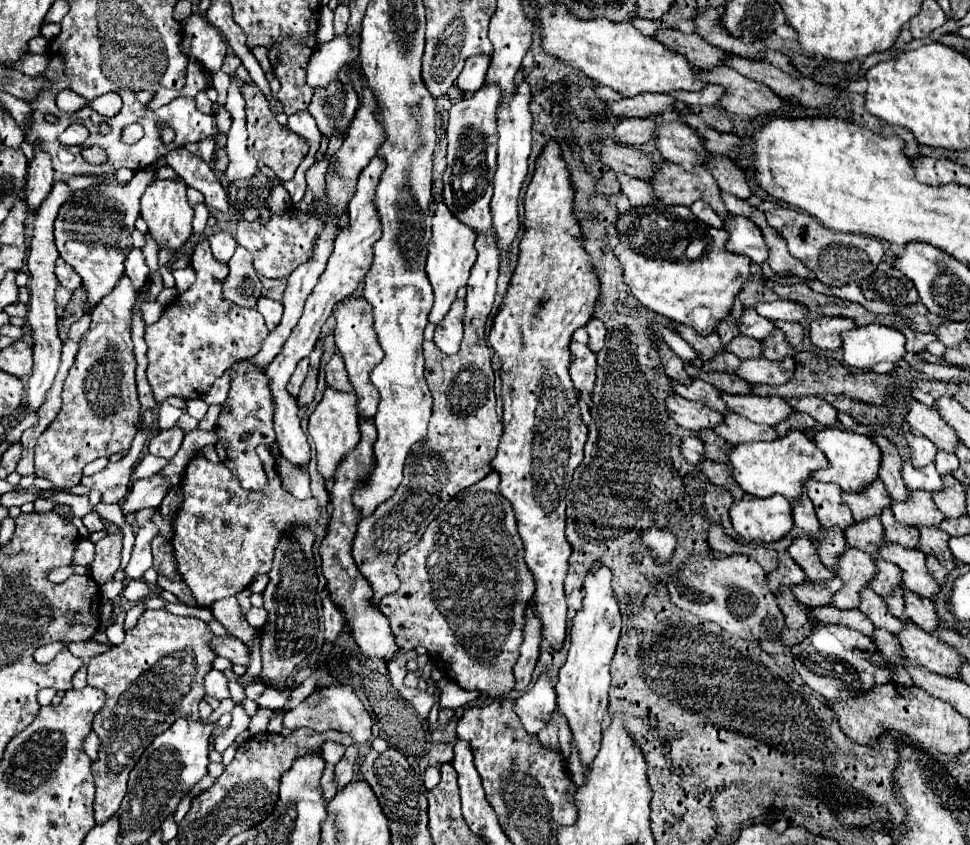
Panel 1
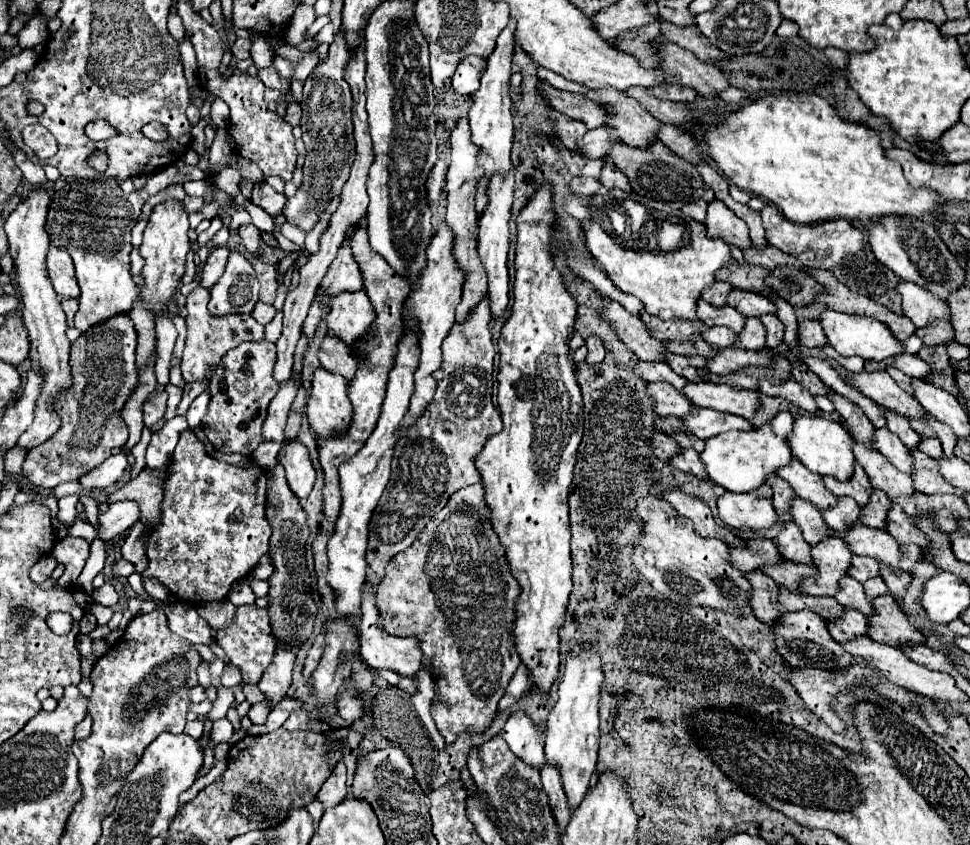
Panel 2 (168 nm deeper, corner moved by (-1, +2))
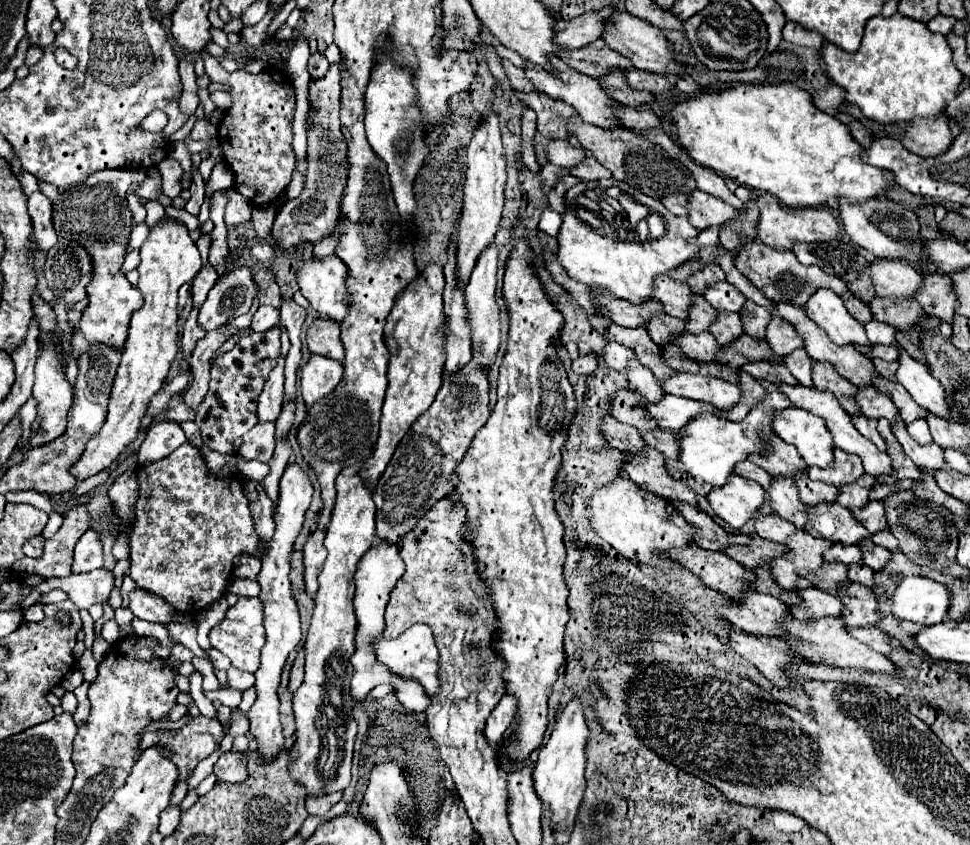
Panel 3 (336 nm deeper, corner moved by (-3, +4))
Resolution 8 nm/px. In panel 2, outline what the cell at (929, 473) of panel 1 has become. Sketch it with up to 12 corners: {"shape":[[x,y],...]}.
{"shape":[[882,427],[874,435],[878,451],[902,473],[914,471],[910,449]]}

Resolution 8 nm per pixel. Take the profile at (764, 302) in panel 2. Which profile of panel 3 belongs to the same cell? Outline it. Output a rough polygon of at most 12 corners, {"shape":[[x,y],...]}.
{"shape":[[712,283],[702,297],[718,311],[740,311],[746,297],[730,283]]}

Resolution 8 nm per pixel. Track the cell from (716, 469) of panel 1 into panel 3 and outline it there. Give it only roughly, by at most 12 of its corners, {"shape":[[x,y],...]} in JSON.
{"shape":[[656,429],[642,433],[666,459],[678,459],[678,441],[672,433]]}

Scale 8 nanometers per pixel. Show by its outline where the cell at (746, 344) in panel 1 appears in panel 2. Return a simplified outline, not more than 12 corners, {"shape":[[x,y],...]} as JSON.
{"shape":[[712,327],[702,339],[716,349],[734,345],[738,335],[728,327]]}

